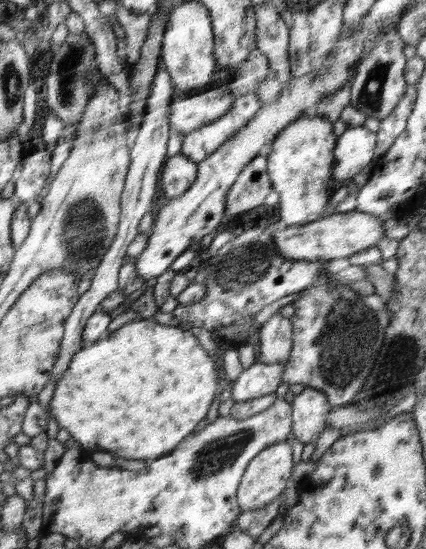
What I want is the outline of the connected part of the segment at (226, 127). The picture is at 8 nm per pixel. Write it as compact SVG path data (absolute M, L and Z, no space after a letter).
M253 90L238 96L227 115L186 134L180 153L189 156L196 163L215 153L223 144L237 136L249 122L262 112L263 105Z

